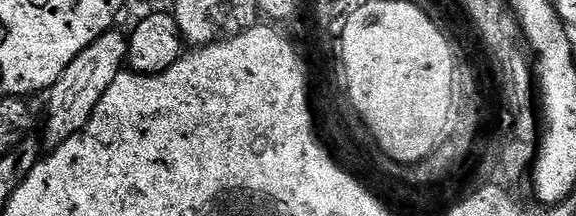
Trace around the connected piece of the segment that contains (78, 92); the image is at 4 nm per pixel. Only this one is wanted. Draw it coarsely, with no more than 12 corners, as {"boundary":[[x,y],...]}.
{"boundary":[[105,31],[47,92],[46,151],[90,125],[128,37]]}

